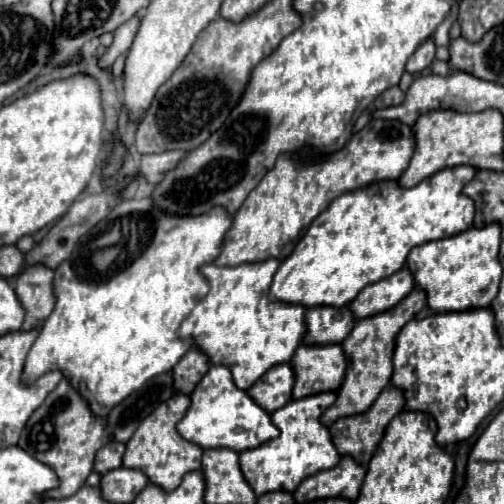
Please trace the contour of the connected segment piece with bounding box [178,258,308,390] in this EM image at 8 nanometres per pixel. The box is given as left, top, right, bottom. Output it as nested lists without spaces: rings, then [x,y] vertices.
[[[278,258],[232,268],[206,264],[200,272],[208,278],[210,292],[196,302],[192,314],[178,330],[180,336],[194,336],[196,346],[210,356],[210,364],[232,368],[236,386],[244,390],[248,390],[272,366],[290,362],[308,330],[304,306],[274,302],[268,298],[278,264]]]

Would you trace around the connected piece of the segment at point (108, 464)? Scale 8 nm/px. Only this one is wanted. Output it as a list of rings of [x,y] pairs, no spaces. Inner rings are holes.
[[[110,442],[106,444],[104,448],[100,448],[100,452],[96,454],[96,464],[94,464],[94,470],[100,472],[100,474],[106,474],[114,468],[120,468],[122,466],[122,456],[126,452],[126,444],[124,442]]]

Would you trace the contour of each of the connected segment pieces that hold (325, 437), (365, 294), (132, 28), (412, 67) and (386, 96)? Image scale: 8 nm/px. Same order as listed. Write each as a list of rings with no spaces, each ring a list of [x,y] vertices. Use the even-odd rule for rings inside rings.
[[[320,392],[300,400],[290,400],[284,408],[272,414],[272,420],[276,420],[276,426],[280,428],[280,436],[260,444],[258,448],[240,452],[240,468],[256,496],[274,490],[294,492],[304,478],[320,470],[334,468],[340,462],[340,454],[332,442],[330,430],[320,422],[320,416],[334,404],[334,400],[336,392]]]
[[[404,266],[400,272],[368,284],[360,296],[356,296],[356,300],[350,304],[352,312],[356,312],[356,320],[368,318],[372,314],[380,314],[386,312],[388,308],[396,306],[404,296],[408,296],[408,292],[414,290],[414,276],[412,272]]]
[[[132,16],[128,22],[124,22],[116,32],[114,32],[114,42],[112,46],[104,52],[104,56],[100,58],[100,66],[102,68],[110,68],[110,64],[120,56],[120,54],[126,54],[134,42],[134,36],[138,32],[138,26],[140,26],[140,18],[138,16]]]
[[[426,40],[426,42],[410,56],[410,60],[408,60],[408,64],[406,64],[406,72],[416,74],[416,72],[426,70],[426,68],[432,64],[432,60],[434,60],[434,50],[436,50],[434,42],[432,42],[432,40]]]
[[[392,86],[392,88],[388,88],[388,90],[382,94],[382,100],[384,100],[384,106],[400,104],[400,102],[404,100],[404,92],[402,92],[398,86]]]

